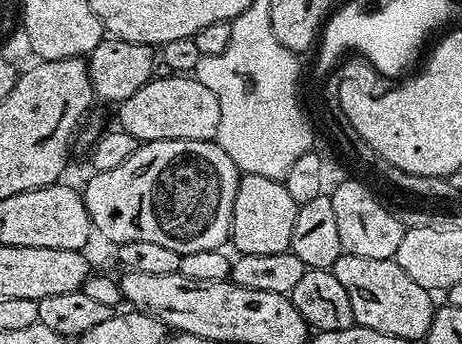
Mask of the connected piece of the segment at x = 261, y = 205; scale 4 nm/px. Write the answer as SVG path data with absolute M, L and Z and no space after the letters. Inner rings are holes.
M243 174L239 179L237 196L233 204L230 245L236 246L239 254L270 256L273 252L291 249L293 220L297 220L300 205L289 196L284 183L278 178Z

